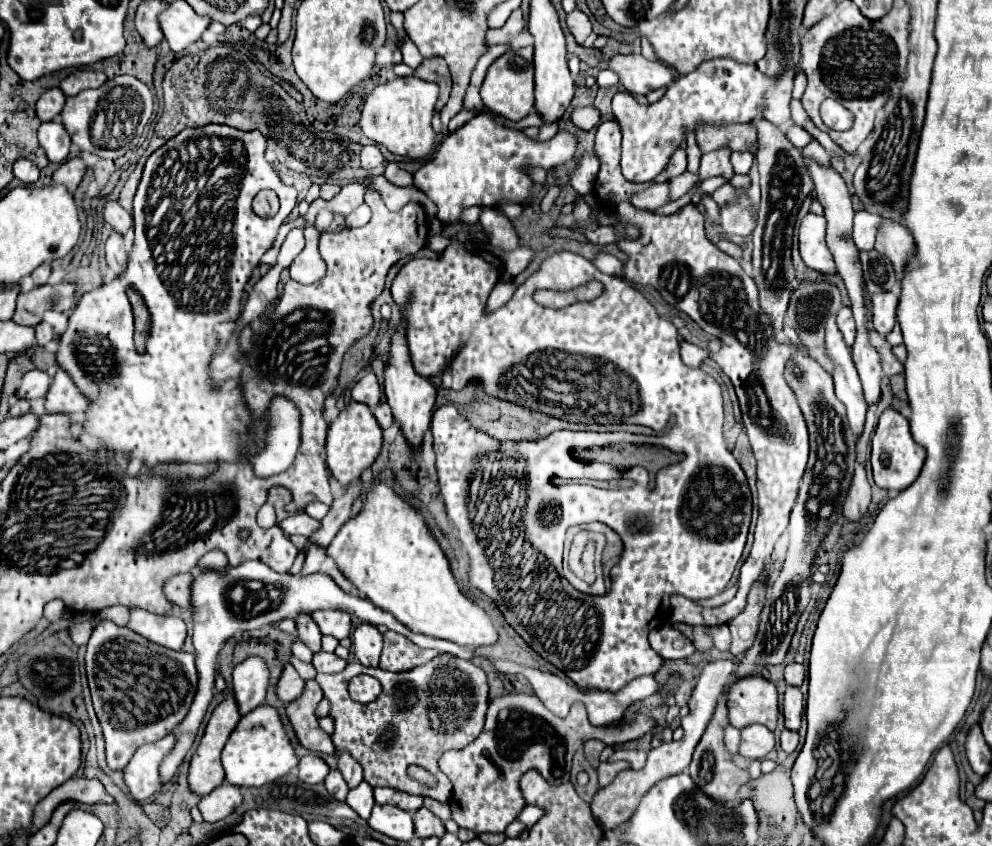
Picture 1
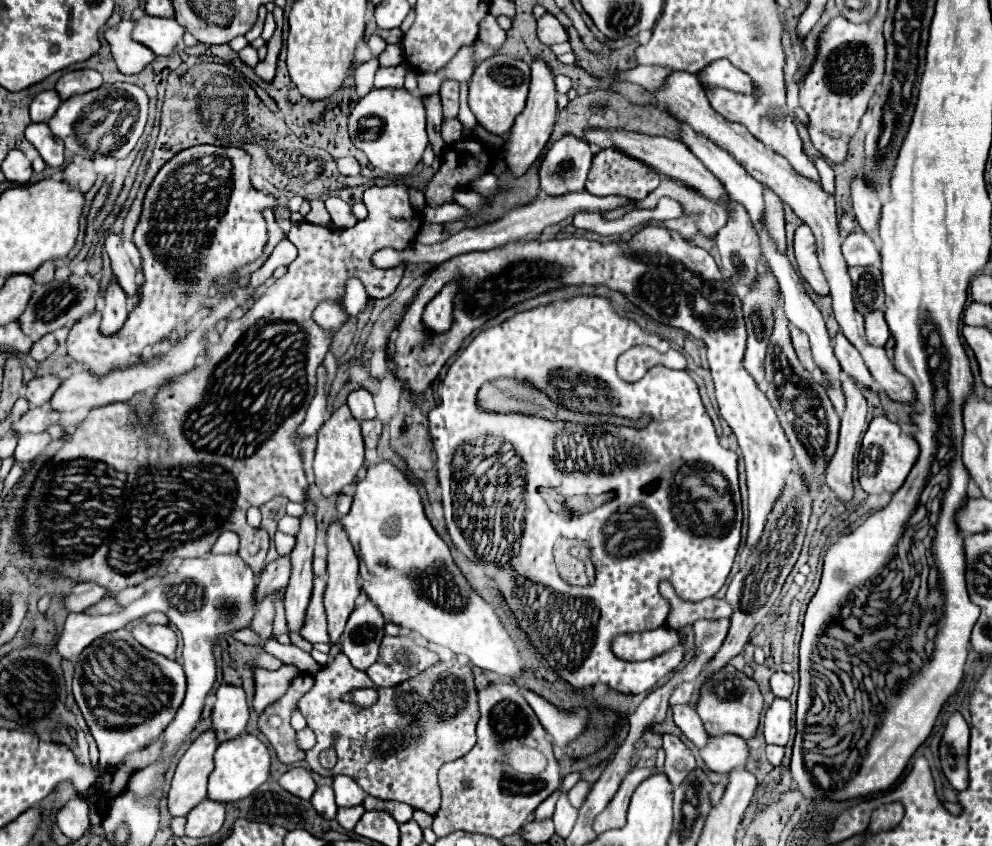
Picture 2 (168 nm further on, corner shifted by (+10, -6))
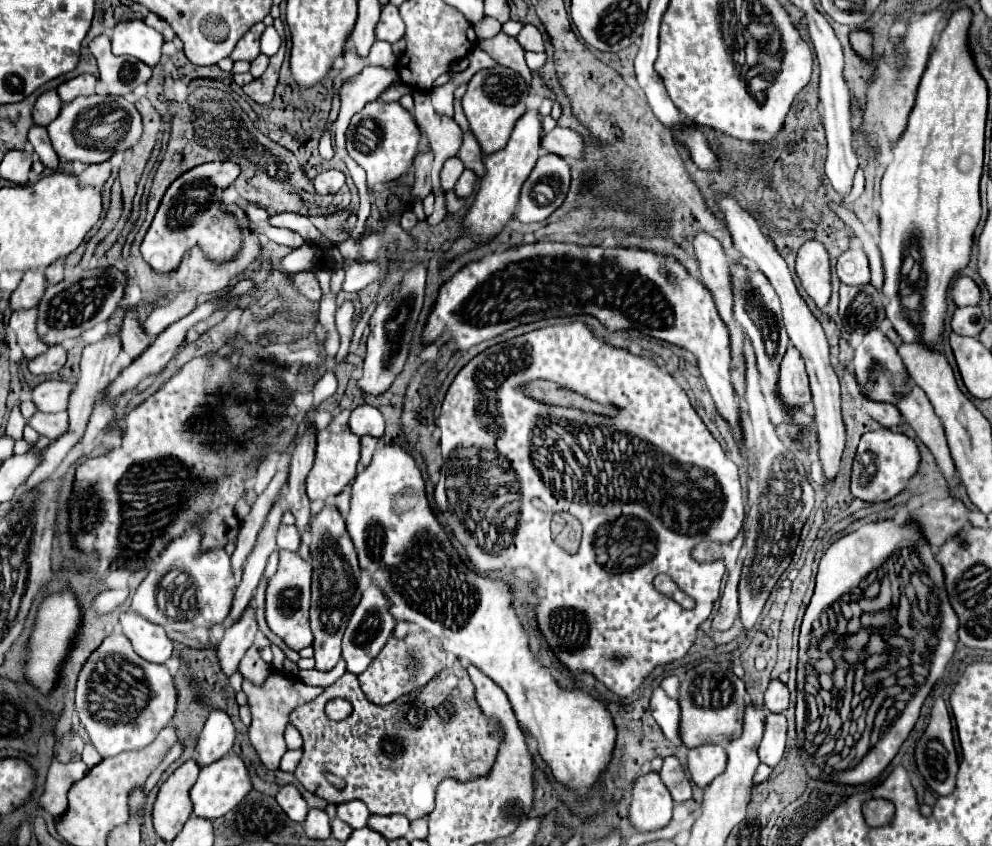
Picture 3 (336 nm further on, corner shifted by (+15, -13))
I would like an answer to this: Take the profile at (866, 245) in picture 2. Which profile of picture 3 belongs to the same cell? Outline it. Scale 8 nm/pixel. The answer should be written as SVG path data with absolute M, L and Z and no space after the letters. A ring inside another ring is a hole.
M859 247L847 249L837 261L837 275L845 285L855 285L855 287L867 285L871 277L869 277L869 261L865 251Z

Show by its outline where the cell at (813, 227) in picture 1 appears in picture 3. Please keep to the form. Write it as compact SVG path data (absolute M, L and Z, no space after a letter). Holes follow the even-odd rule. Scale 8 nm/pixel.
M807 241L797 253L797 277L807 291L807 295L815 301L819 309L829 303L831 297L831 267L829 253L823 243Z

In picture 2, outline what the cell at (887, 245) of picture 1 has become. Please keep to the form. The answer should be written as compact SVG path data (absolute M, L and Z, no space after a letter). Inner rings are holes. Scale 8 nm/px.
M858 174L852 182L852 206L856 212L856 220L866 234L874 234L880 222L880 200L872 188L868 188L862 174Z

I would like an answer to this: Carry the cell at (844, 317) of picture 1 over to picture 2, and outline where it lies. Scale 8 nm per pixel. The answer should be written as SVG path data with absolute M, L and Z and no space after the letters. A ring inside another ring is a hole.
M838 332L832 342L834 342L834 354L836 354L842 370L846 374L850 374L860 386L872 388L872 376L862 360L862 356L858 354L858 350L842 336L842 332Z

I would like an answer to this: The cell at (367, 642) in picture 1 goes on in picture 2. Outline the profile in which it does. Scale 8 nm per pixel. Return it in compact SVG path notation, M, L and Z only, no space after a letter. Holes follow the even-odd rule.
M370 600L350 614L342 634L342 652L354 668L368 670L372 666L384 636L384 624L384 616L370 604Z

